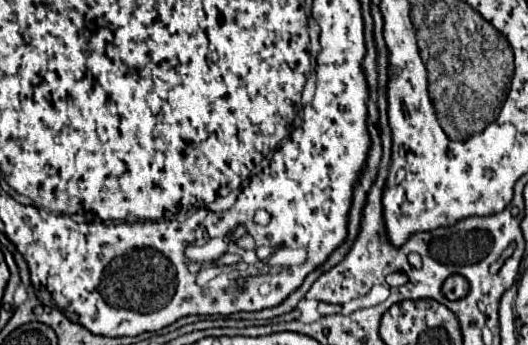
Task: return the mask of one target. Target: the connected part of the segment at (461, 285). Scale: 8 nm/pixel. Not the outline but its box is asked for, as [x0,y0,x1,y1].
[442,275,468,301]

